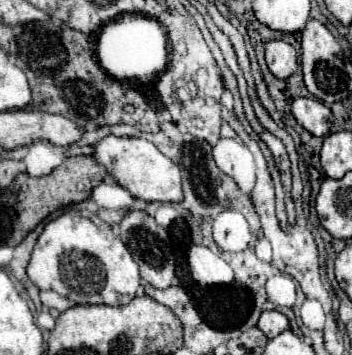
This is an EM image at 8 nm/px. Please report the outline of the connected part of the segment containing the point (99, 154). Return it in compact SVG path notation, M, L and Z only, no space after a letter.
M105 136L93 146L91 154L105 170L123 186L131 196L141 198L145 202L181 202L181 172L177 164L173 164L167 156L163 156L153 142L145 138L127 138L127 136Z

